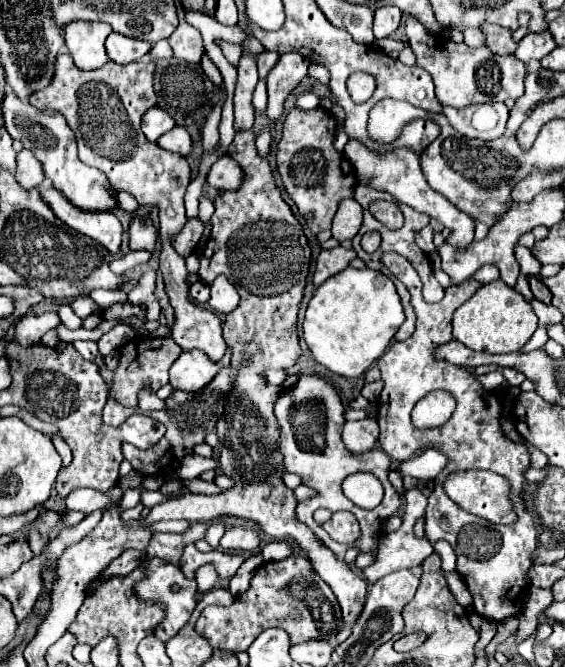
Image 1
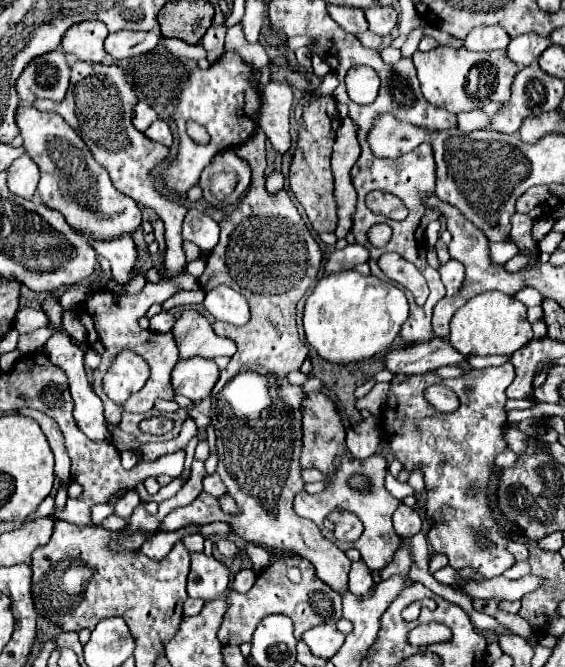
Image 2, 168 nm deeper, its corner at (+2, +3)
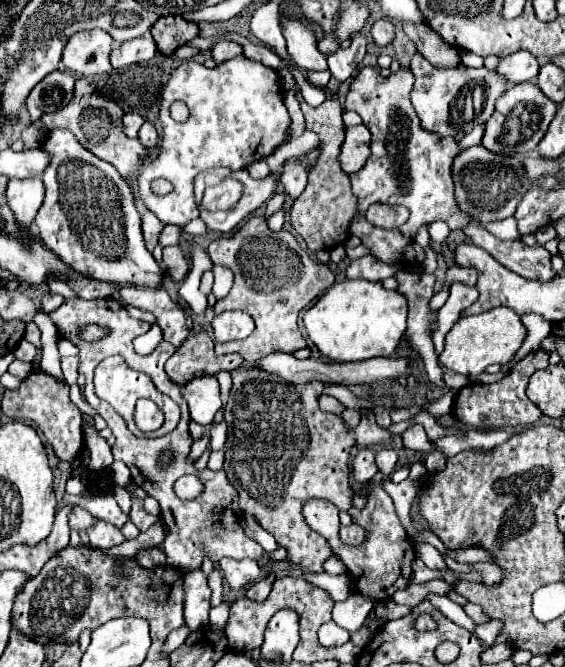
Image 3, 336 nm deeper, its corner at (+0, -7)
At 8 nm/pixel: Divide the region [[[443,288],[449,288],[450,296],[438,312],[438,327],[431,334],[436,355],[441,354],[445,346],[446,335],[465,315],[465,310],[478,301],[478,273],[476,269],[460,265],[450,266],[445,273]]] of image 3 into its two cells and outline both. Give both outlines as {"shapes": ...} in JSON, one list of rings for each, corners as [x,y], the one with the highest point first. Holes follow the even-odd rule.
{"shapes":[[[[460,265],[450,266],[445,273],[443,288],[451,288],[453,284],[470,285],[477,287],[478,273],[476,269]]],[[[455,283],[449,290],[450,296],[437,315],[437,330],[431,334],[436,355],[444,350],[446,335],[463,318],[465,310],[473,306],[479,297],[477,287],[470,285]]]]}

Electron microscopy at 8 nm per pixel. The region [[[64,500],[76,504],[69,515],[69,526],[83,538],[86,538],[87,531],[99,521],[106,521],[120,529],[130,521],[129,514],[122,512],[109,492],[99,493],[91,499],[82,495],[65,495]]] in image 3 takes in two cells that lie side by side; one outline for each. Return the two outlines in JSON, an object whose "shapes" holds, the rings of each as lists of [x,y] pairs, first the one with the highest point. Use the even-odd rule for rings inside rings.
{"shapes":[[[[109,492],[99,493],[94,498],[85,498],[82,495],[65,495],[67,503],[75,503],[80,508],[85,508],[90,514],[98,517],[99,521],[106,521],[116,528],[124,527],[126,522],[130,521],[129,514],[124,514],[118,507],[116,500]]],[[[77,504],[69,515],[70,529],[78,532],[83,538],[86,538],[87,531],[92,529],[96,523],[99,523],[98,517],[90,514],[85,508],[78,507]]]]}

